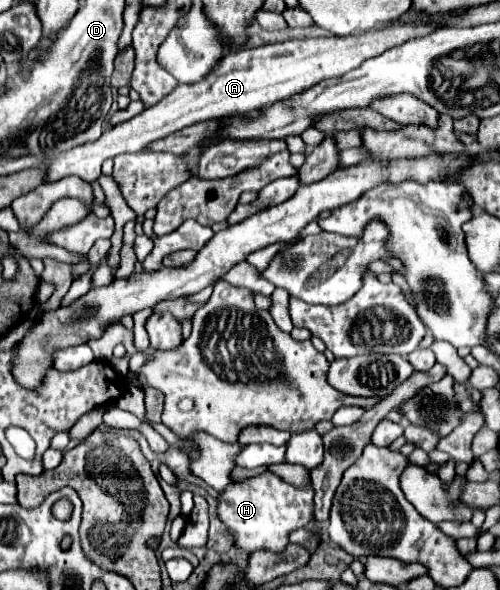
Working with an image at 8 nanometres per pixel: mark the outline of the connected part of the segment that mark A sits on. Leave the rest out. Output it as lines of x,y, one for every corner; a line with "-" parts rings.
402,20
402,22
394,22
388,28
370,30
366,34
356,34
356,36
286,40
280,44
228,52
212,66
212,70
202,82
178,86
172,94
168,94
158,104
146,108
142,114
106,130
96,142
82,144
74,150
58,154
52,160
46,160
44,162
48,170
46,182
60,180
70,174
76,174
86,182
96,182
100,176
100,166
106,158
116,158
122,152
140,152
146,144
166,138
186,126
194,126
194,122
214,120
232,114
246,114
262,106
268,106
272,102
278,102
282,98
290,98
322,80
340,78
342,74
358,68
364,60
374,58
392,46
400,46
410,38
426,36
430,32
432,28
422,22
412,24
408,20

